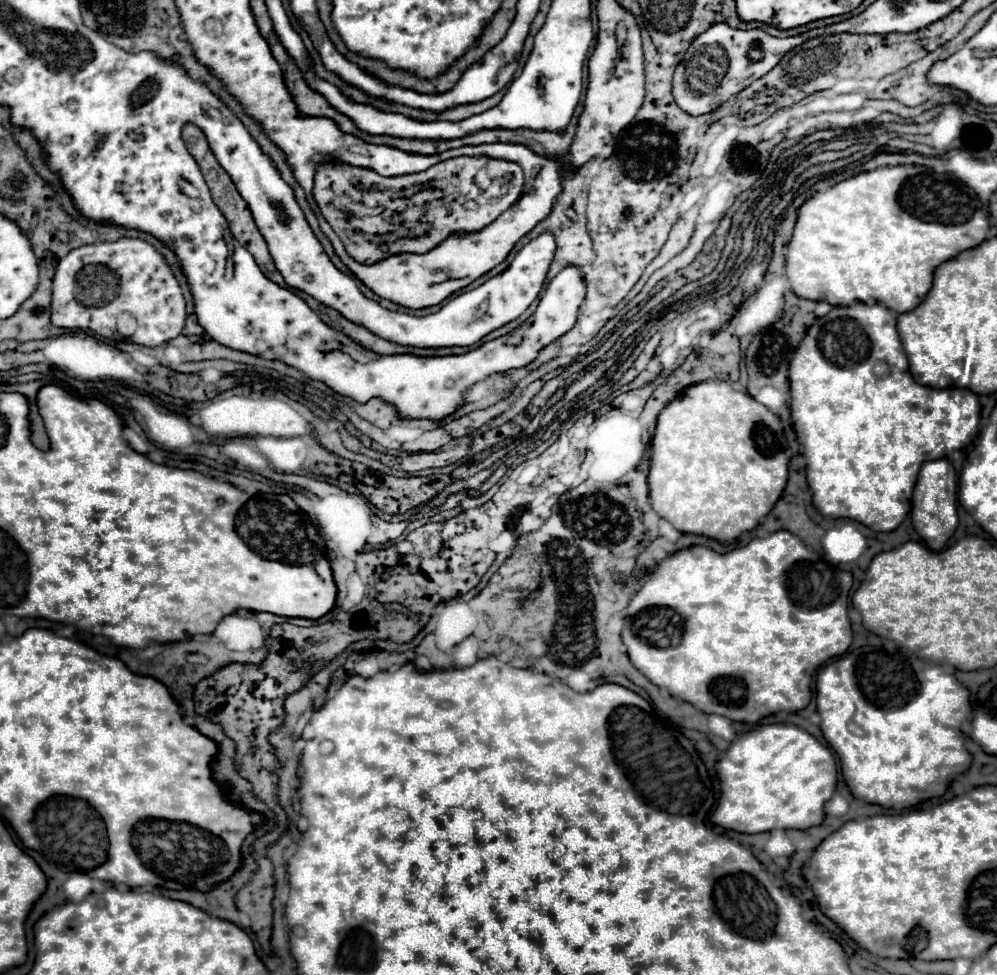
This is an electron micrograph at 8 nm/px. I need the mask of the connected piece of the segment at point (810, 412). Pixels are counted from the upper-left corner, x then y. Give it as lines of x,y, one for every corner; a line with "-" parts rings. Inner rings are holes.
854,303
848,307
834,307
834,311
826,317
816,319
816,323
808,329
804,341
796,349
792,361
790,361
790,409
792,409
792,421
794,421
794,431
798,435
800,445
804,447
804,457
808,461
806,473
808,473
808,485
812,491
812,501
814,507
824,515
832,519
854,519
862,525
866,525
872,531
894,531
908,515
910,511
910,499
912,491
916,485
916,475
920,467
928,459
944,459
956,449
964,449
966,445
972,443
974,435
978,433
978,421
980,421
980,403
978,397
970,389
932,389
916,383
908,371
908,359
902,353
902,343
896,331
896,313
890,311
888,307
876,303
876,305
866,305
866,303
-
876,361
886,361
890,365
890,375
884,379
876,379
872,373
872,367

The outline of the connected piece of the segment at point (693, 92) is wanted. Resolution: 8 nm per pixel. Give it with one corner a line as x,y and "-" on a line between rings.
716,23
702,35
694,39
690,49
686,51
684,61
676,67
672,95
676,105
686,111
688,115
704,115
718,109
722,103
730,99
730,95
740,93
748,81
760,79
770,73
784,53
792,47
812,39
818,31
808,31
796,37
776,39
766,35
762,29
752,31
738,31
728,27
726,23

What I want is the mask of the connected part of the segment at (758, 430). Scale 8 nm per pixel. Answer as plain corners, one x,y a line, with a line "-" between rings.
702,381
690,385
670,401
658,417
652,439
652,465
648,475
652,509
682,533
696,533
728,545
740,535
750,533
776,505
788,481
788,445
776,413
768,411
748,393
736,391
726,383

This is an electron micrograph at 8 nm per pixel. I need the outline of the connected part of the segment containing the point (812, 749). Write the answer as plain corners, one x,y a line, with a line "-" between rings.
762,725
742,733
716,765
722,797
710,821
738,833
810,829
824,821
824,805
834,797
838,771
834,755
814,735
796,725

